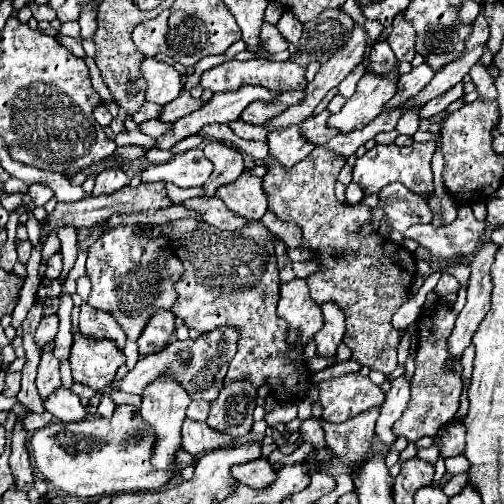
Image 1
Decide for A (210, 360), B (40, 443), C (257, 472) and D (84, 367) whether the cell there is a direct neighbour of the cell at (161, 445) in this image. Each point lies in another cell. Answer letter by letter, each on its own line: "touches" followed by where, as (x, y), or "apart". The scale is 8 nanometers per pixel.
A: touches (175, 380)
B: touches (152, 445)
C: apart
D: apart

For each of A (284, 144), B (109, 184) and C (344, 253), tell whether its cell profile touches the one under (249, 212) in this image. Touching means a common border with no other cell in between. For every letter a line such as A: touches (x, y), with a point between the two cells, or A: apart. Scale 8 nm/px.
A: apart
B: apart
C: touches (265, 193)

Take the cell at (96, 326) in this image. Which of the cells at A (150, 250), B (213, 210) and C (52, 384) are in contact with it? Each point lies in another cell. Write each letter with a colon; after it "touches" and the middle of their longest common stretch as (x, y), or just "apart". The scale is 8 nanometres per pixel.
A: touches (110, 315)
B: apart
C: apart

